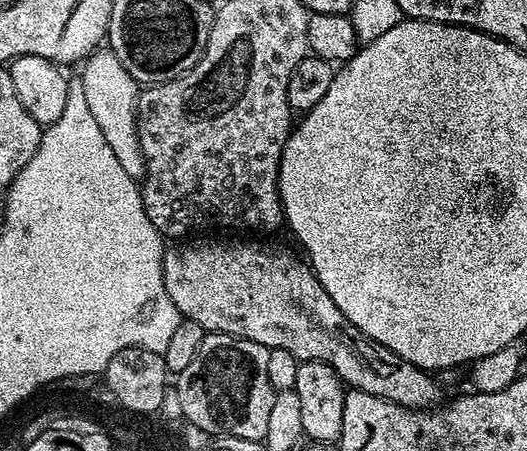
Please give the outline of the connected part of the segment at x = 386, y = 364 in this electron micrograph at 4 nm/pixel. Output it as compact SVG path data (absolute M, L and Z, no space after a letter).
M194 241L167 246L162 257L164 289L168 289L168 297L172 297L172 305L176 305L182 318L196 321L207 333L256 341L268 348L288 349L299 361L315 359L332 365L347 388L372 393L402 407L429 409L443 398L443 388L431 372L404 361L404 357L392 353L392 349L360 333L360 329L336 309L336 301L324 293L324 285L320 285L301 254L293 255L286 247L269 247L266 243L190 242Z

